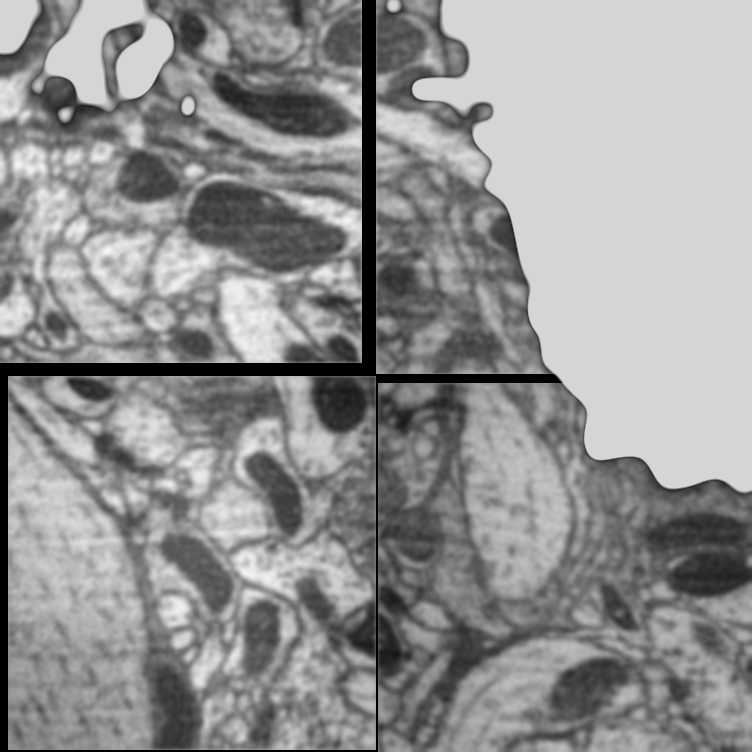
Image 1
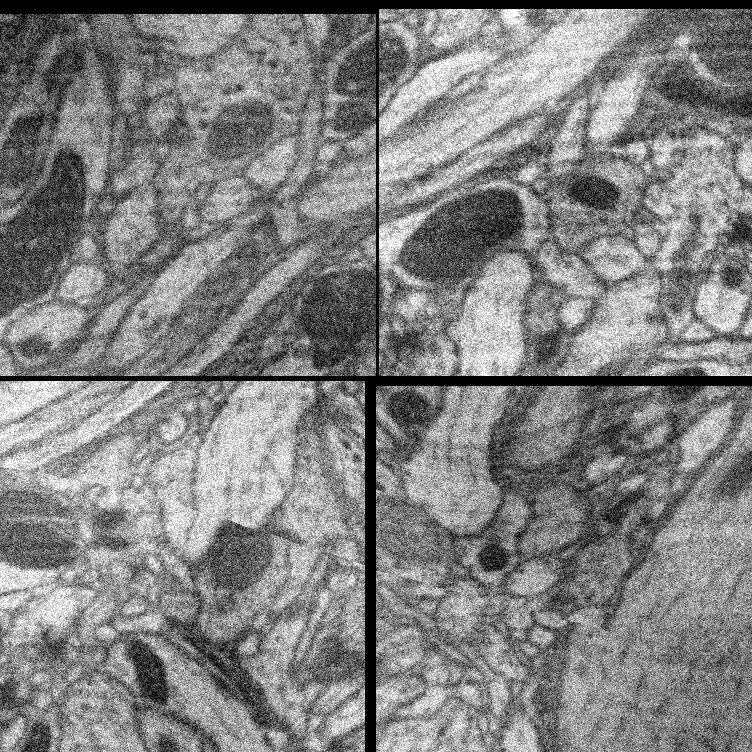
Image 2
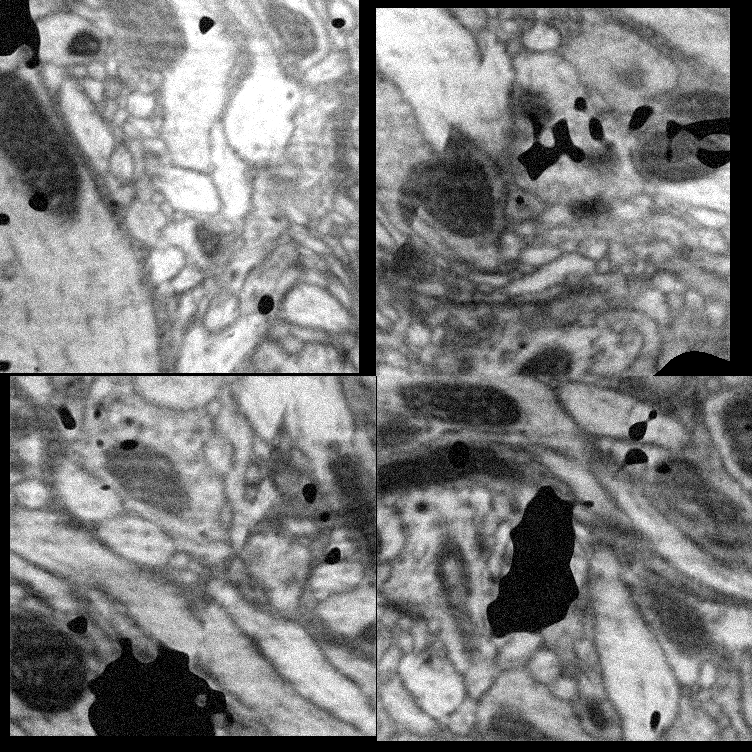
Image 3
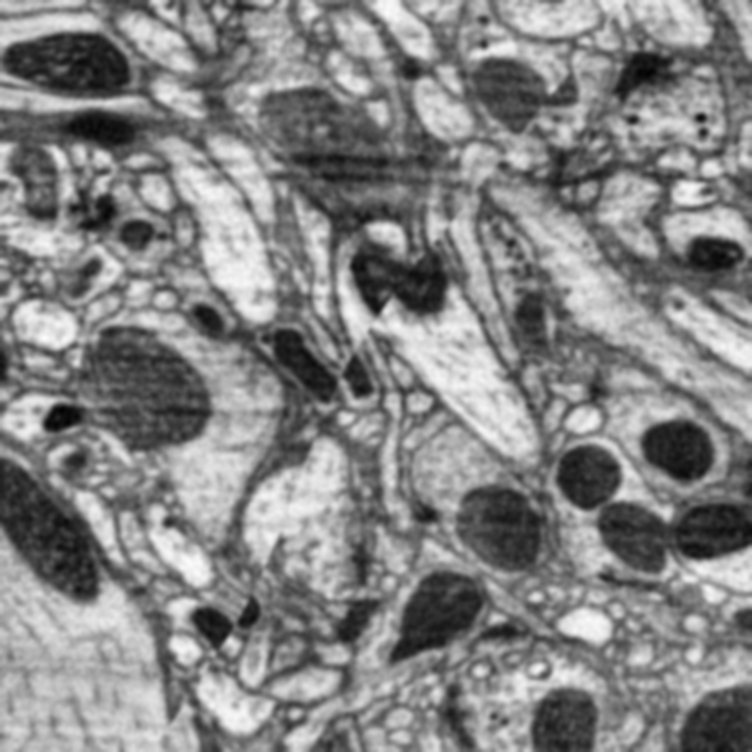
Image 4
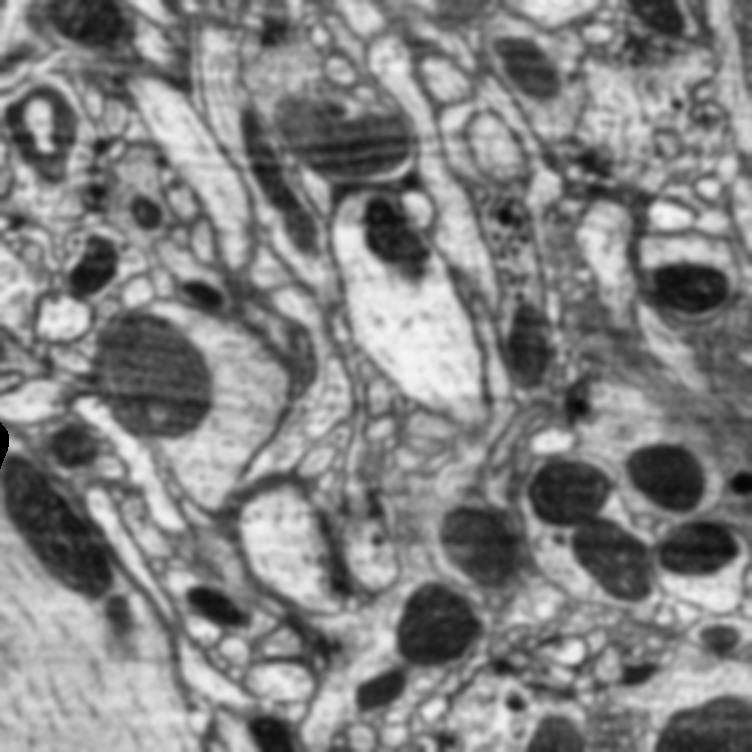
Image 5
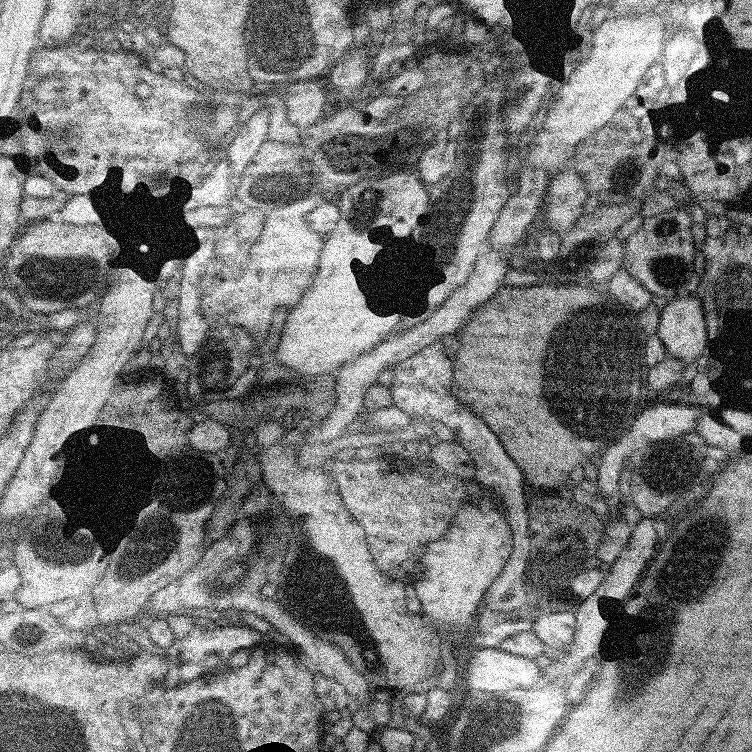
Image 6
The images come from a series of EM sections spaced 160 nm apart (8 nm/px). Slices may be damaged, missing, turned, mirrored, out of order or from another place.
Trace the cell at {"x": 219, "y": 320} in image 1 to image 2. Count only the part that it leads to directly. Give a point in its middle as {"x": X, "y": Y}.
{"x": 449, "y": 481}

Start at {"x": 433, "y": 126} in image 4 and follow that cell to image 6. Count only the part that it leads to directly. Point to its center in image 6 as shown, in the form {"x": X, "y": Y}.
{"x": 305, "y": 102}

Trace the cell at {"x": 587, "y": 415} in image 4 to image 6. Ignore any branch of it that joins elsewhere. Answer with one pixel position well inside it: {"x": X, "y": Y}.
{"x": 208, "y": 436}

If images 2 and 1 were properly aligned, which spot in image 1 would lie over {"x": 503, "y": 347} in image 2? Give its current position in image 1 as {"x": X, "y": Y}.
{"x": 226, "y": 309}

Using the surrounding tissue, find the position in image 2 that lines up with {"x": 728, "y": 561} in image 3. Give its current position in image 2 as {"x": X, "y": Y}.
{"x": 392, "y": 181}

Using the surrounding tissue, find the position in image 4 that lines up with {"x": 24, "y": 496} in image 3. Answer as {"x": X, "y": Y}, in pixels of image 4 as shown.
{"x": 391, "y": 129}

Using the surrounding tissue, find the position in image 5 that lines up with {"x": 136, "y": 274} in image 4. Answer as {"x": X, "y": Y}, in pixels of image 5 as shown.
{"x": 153, "y": 264}

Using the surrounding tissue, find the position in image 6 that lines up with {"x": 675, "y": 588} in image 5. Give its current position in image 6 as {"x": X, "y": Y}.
{"x": 79, "y": 581}

